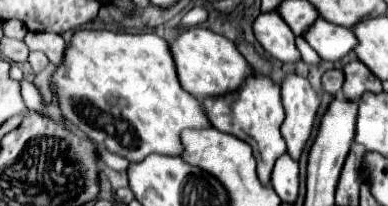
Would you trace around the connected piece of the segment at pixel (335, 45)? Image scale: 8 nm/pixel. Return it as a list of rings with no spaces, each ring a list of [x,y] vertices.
[[[319,18],[303,34],[303,38],[319,52],[323,60],[329,60],[329,62],[337,62],[347,54],[351,54],[353,48],[357,48],[357,36],[353,34],[353,30],[331,24],[323,18]]]

